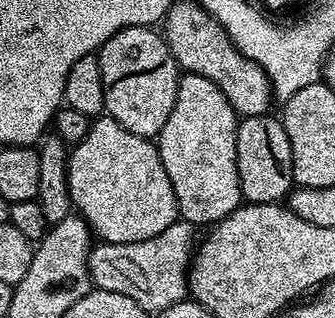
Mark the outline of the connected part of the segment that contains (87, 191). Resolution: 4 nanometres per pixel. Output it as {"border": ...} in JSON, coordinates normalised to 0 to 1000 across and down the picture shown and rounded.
{"border":[[[290,368],[263,399],[263,425],[212,462],[203,575],[218,651],[239,682],[260,692],[263,714],[301,764],[388,767],[412,755],[448,755],[448,742],[472,742],[472,730],[487,730],[531,695],[519,591],[507,579],[507,553],[496,553],[469,450],[424,428],[400,428],[400,415],[376,415],[376,403],[364,403],[364,390],[337,371]]]}

